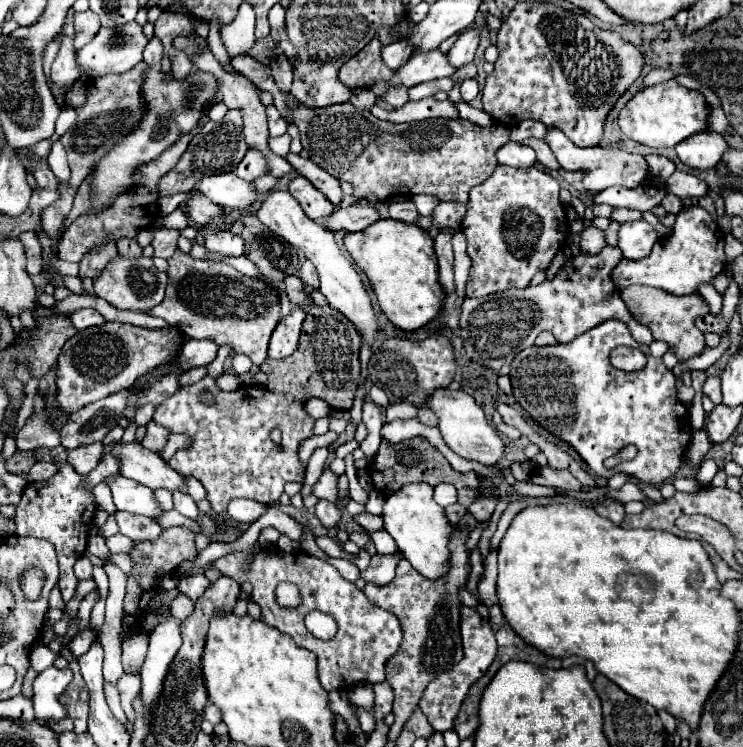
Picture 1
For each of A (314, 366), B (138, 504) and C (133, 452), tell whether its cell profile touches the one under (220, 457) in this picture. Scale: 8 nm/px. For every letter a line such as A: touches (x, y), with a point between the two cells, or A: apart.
A: touches (285, 394)
B: apart
C: touches (188, 476)

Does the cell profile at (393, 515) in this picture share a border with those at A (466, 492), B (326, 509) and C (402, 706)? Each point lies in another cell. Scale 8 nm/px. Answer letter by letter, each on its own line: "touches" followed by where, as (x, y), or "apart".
A: touches (410, 483)
B: apart
C: touches (441, 576)

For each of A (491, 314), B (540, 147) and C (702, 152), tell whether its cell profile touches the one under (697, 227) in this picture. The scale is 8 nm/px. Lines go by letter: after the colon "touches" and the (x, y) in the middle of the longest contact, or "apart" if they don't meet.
A: touches (611, 275)
B: apart
C: apart

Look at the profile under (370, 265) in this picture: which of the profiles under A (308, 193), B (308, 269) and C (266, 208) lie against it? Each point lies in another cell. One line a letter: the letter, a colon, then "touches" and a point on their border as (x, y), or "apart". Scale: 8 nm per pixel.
A: apart
B: apart
C: touches (357, 267)

